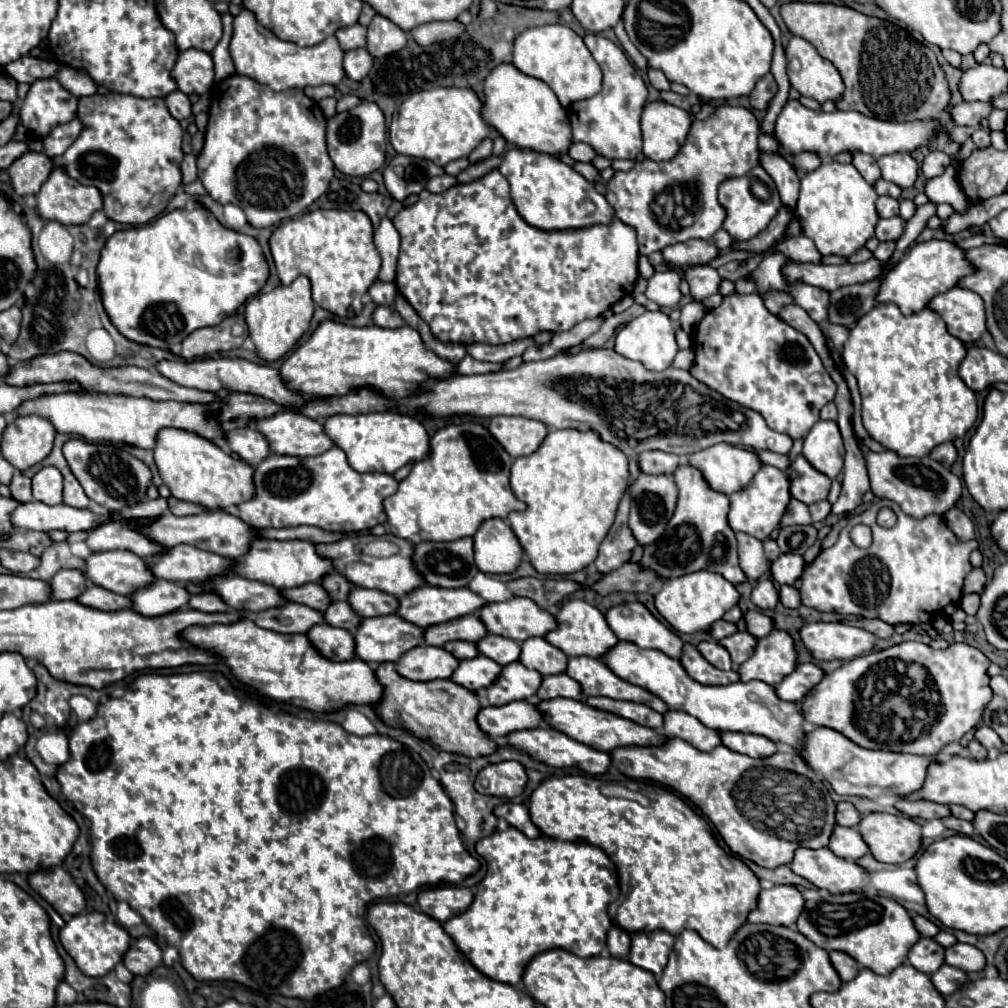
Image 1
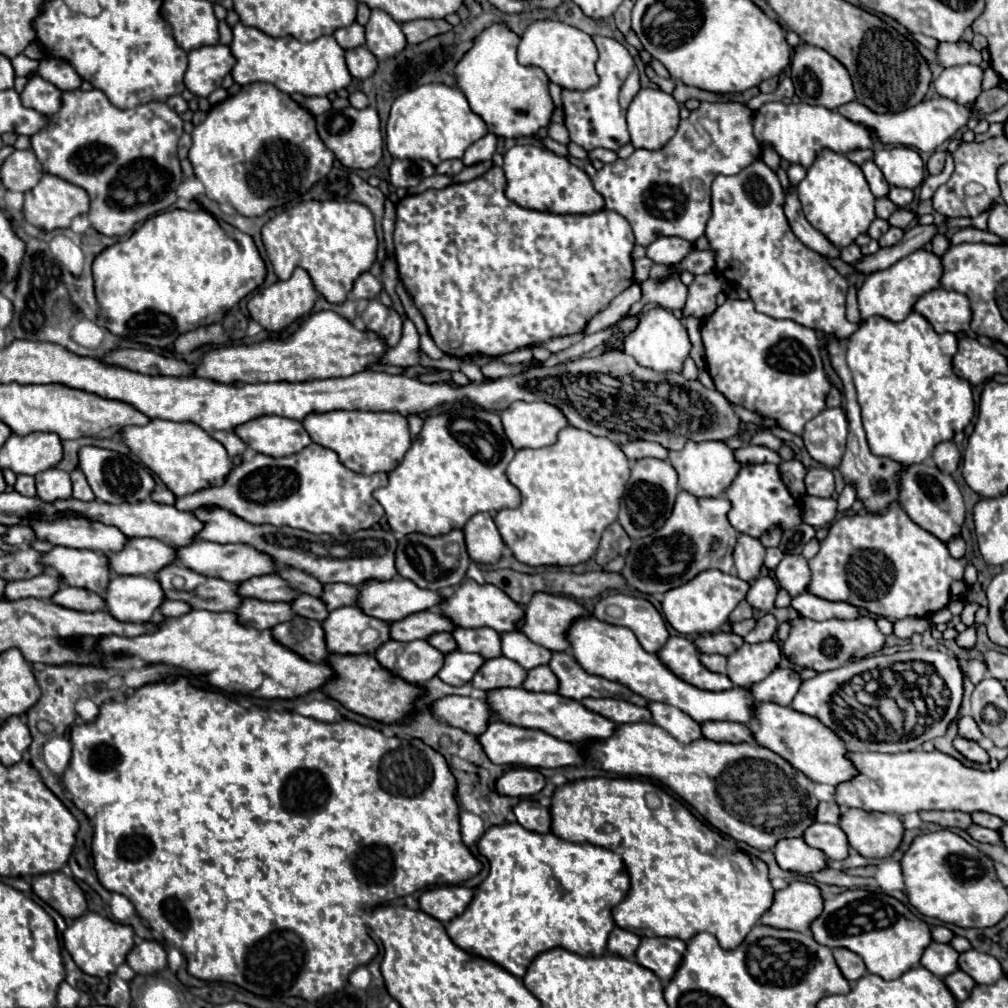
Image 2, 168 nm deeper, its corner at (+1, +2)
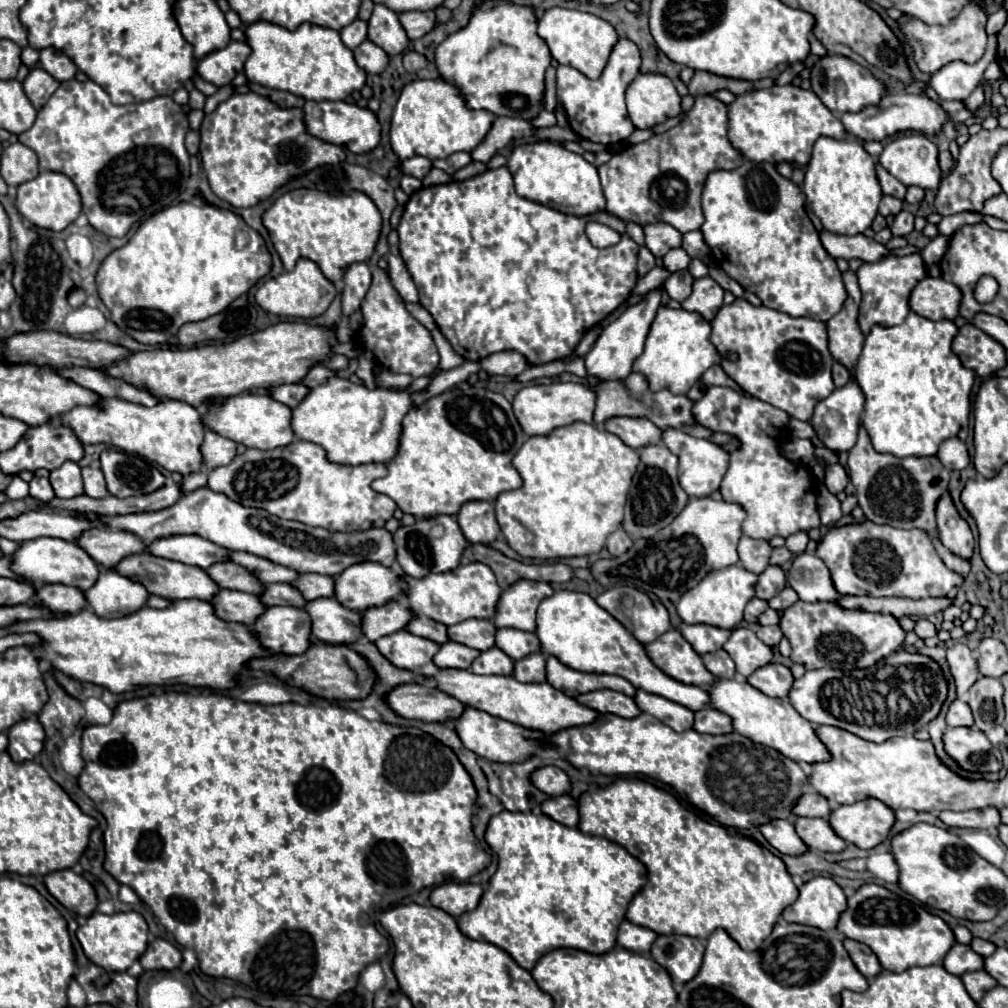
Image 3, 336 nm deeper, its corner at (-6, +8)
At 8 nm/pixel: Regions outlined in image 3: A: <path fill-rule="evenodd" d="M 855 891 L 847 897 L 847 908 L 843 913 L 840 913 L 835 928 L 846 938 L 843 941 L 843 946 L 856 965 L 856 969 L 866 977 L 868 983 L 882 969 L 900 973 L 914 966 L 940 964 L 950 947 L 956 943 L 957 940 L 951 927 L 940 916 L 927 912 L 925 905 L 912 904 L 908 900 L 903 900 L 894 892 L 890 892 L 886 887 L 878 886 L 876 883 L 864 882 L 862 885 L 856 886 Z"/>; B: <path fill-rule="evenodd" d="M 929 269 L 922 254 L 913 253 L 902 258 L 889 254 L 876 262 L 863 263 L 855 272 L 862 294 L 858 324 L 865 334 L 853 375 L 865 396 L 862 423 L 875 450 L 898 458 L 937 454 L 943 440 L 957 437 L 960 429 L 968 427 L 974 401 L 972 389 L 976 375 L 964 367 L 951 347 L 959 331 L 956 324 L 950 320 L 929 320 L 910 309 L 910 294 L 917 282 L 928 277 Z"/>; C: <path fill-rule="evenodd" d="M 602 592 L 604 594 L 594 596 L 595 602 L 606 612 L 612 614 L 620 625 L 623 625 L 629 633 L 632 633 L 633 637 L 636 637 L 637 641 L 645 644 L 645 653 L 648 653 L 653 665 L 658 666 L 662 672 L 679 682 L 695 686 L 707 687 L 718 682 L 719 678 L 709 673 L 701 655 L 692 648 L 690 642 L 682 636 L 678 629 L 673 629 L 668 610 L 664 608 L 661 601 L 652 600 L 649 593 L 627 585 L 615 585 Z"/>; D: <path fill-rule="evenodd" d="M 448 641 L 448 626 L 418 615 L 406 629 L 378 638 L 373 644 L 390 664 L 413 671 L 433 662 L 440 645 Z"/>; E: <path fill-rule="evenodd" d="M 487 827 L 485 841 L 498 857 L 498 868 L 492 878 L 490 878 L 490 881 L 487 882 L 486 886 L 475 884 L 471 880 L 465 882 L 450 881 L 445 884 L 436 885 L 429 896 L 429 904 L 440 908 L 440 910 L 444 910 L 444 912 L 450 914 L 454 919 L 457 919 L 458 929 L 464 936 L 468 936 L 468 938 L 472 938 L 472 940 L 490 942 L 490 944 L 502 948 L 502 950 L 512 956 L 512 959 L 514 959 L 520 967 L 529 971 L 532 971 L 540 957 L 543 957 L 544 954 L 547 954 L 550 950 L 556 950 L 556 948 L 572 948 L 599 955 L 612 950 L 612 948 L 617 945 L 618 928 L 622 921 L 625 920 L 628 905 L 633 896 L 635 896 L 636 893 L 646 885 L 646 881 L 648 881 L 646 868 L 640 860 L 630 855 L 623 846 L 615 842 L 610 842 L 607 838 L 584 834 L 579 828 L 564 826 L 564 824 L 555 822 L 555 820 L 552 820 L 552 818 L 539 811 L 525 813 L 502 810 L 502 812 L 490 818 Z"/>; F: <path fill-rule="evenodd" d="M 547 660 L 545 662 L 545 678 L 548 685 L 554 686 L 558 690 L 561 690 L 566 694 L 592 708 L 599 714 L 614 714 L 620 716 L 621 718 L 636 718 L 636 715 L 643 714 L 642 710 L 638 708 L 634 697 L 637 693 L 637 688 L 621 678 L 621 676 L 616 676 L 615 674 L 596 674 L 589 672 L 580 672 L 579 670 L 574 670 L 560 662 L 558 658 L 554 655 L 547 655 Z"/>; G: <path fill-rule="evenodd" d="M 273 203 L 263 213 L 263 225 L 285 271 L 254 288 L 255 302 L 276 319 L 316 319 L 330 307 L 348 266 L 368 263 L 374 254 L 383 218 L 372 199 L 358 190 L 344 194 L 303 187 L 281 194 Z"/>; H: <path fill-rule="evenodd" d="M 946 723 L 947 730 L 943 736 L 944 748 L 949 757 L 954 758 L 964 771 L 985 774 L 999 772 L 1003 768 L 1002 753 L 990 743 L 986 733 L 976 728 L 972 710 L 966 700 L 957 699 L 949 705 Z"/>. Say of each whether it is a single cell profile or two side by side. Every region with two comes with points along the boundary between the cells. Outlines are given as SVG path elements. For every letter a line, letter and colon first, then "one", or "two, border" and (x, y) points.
A: two, border (846, 939), (855, 939), (864, 943), (877, 957), (879, 964), (883, 968)
B: two, border (910, 310), (900, 323), (889, 326), (875, 324), (865, 335)
C: two, border (672, 629), (668, 629), (645, 644)
D: two, border (405, 629), (415, 635), (427, 637), (439, 645)
E: two, border (484, 886), (478, 904), (470, 911), (462, 913), (456, 918)
F: two, border (633, 697), (620, 691), (603, 688), (580, 693), (575, 698)
G: two, border (285, 271), (292, 269), (300, 257), (305, 257), (310, 259), (321, 273), (336, 285)
H: two, border (974, 725), (969, 727), (947, 727)

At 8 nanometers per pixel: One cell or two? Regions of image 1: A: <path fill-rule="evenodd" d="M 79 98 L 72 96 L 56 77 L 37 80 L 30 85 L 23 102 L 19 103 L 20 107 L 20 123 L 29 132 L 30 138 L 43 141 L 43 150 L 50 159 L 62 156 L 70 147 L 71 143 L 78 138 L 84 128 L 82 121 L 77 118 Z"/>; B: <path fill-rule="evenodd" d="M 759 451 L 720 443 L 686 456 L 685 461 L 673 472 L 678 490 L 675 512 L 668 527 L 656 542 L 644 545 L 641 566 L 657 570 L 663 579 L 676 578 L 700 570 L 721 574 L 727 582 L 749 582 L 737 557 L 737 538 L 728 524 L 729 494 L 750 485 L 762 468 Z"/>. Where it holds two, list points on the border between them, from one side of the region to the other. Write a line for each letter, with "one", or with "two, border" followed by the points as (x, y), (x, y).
A: two, border (76, 117), (65, 123), (58, 124), (43, 141)
B: two, border (684, 461), (694, 465), (713, 489), (728, 495)

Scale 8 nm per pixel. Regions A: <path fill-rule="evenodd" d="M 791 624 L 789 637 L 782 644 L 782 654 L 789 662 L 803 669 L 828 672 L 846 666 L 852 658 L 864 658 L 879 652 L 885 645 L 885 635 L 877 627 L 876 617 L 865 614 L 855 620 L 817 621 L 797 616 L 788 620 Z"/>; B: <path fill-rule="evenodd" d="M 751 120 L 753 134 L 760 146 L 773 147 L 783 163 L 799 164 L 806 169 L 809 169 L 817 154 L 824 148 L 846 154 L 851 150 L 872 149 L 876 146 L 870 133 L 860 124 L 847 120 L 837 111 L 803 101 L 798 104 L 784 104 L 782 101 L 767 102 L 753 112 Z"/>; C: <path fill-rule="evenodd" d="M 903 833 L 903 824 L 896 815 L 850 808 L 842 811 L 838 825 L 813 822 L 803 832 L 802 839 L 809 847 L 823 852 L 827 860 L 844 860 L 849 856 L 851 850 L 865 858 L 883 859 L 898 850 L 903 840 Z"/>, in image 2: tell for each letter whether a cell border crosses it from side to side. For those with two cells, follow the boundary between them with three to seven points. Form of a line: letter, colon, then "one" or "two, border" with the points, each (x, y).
A: one
B: one
C: two, border (838, 824), (845, 837), (851, 849)

